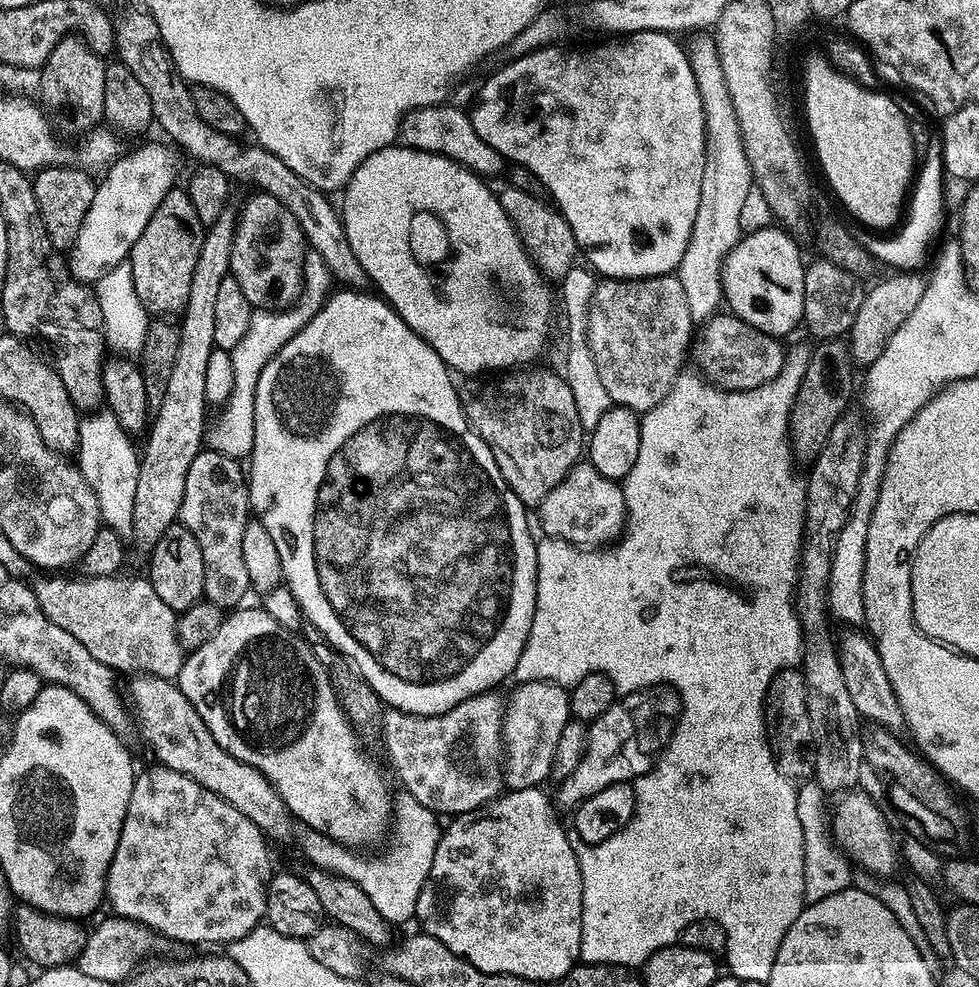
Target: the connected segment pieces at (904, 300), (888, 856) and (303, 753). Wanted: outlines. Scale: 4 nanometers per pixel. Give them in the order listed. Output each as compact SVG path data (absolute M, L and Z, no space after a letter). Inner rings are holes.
M900 270L895 274L890 274L894 276L878 281L873 288L869 287L865 291L862 307L858 309L858 315L854 317L854 326L850 339L847 341L847 346L852 352L852 359L857 365L872 365L877 358L881 357L886 349L886 342L890 342L894 330L898 330L898 326L902 326L902 322L910 318L914 306L918 306L922 298L922 290L926 283L925 277L919 274L920 272L916 270Z
M848 790L839 797L836 809L830 812L830 833L837 848L857 869L876 878L888 878L898 864L898 840L892 837L892 828L884 812L864 792Z
M240 606L229 611L224 617L222 626L218 626L218 634L214 634L210 642L191 649L185 655L184 665L178 677L178 687L182 690L182 694L186 694L190 706L198 710L202 722L206 722L206 730L214 734L214 742L218 742L218 746L222 746L222 750L226 750L234 758L257 768L276 787L278 794L292 811L293 817L305 829L321 832L324 836L329 836L332 840L337 840L344 847L353 850L364 850L367 844L378 843L384 835L385 837L389 835L394 824L394 792L388 789L388 780L384 777L383 770L372 761L371 754L366 749L360 748L360 740L356 737L357 729L348 719L348 714L340 707L340 700L331 684L331 678L328 677L328 670L323 668L321 662L318 662L309 641L306 642L302 637L296 636L300 634L293 629L284 628L278 622L274 622L274 618L270 618L270 614L266 614L263 607L248 607Z

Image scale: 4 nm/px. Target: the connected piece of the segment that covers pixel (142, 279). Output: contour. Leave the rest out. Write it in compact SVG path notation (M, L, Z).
M180 186L172 187L166 198L158 202L150 222L146 222L146 230L142 230L142 238L134 242L130 257L134 290L149 317L176 318L183 313L190 298L190 278L194 278L194 266L198 266L204 234L187 191Z

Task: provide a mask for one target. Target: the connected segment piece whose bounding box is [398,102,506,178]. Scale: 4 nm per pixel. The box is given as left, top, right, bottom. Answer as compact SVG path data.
M451 103L435 104L425 108L415 108L400 119L398 140L403 147L417 148L420 152L433 152L439 156L450 158L458 162L464 168L469 168L481 178L496 176L505 171L506 161L504 157L494 150L482 138L478 138L478 130L474 130L471 115L460 108L451 108Z

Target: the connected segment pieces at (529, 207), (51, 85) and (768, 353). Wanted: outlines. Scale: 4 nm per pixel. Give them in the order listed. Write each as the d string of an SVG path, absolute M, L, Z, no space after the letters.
M511 186L499 189L498 195L502 210L506 210L506 214L512 220L512 225L516 227L516 233L524 241L525 247L530 249L532 258L545 277L562 278L571 268L577 267L578 249L574 230L570 230L566 218L555 203L549 202L543 195Z
M75 34L63 36L50 50L44 67L39 69L40 96L38 100L45 109L57 112L64 120L69 120L76 128L90 128L104 120L106 102L106 64L94 50Z
M717 314L703 325L704 333L699 333L694 344L694 356L704 366L703 375L712 384L730 391L748 391L768 384L780 374L786 359L786 348L783 348L777 337L766 334L750 326L742 318L731 314Z

